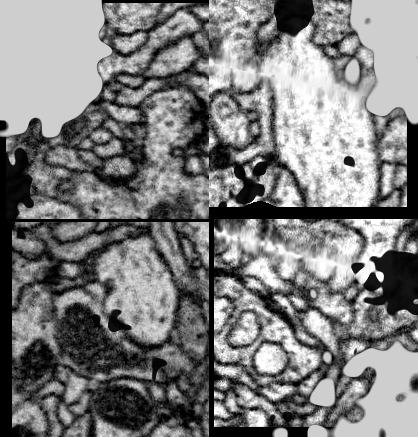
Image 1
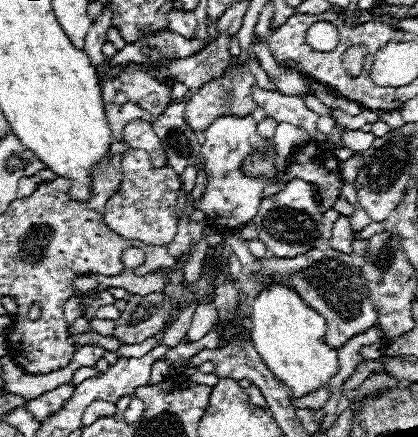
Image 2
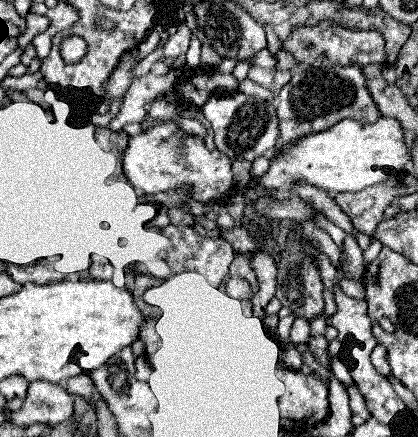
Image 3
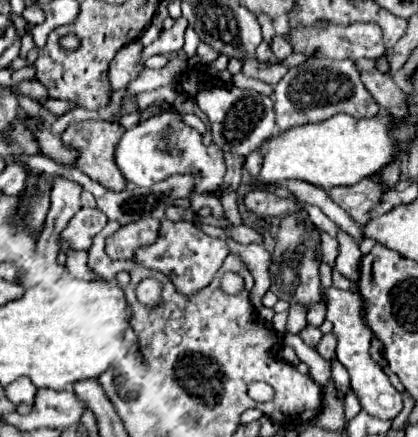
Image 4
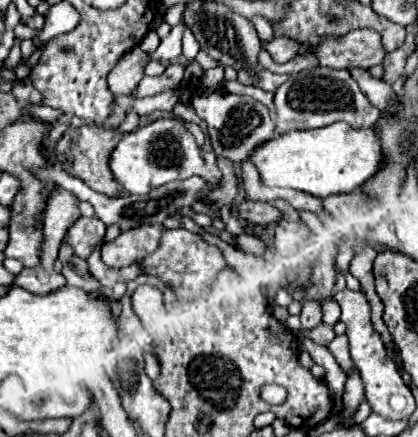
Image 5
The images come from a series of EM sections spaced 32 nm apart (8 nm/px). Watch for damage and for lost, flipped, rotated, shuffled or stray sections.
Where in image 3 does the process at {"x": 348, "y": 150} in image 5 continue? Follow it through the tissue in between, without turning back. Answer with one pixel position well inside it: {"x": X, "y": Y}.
{"x": 352, "y": 155}

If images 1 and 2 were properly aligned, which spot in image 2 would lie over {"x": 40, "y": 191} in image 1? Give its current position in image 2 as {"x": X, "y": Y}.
{"x": 157, "y": 248}

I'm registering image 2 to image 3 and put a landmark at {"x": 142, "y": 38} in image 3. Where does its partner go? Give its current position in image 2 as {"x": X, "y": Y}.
{"x": 351, "y": 102}

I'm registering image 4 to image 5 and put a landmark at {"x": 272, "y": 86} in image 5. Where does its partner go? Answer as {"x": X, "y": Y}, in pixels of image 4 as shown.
{"x": 275, "y": 78}

